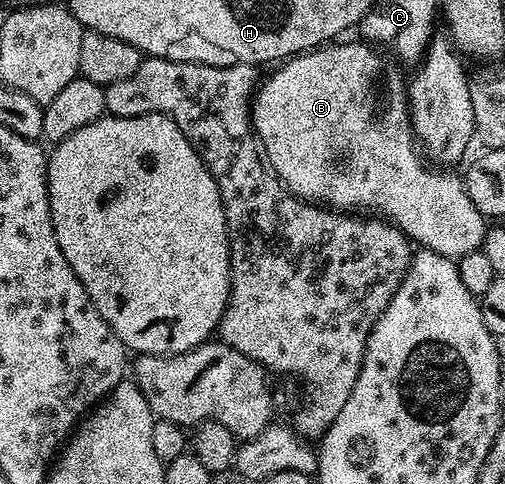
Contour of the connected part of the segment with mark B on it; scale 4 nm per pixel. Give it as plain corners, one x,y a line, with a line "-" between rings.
327,42
291,56
259,83
252,97
250,118
270,171
301,200
347,214
361,210
385,218
415,245
430,248
441,256
457,258
479,251
486,241
487,217
468,198
461,175
453,176
453,171
431,166
416,147
414,127
410,124
408,80
402,77
403,69
389,55
381,56
381,51
369,42
338,43
342,42

